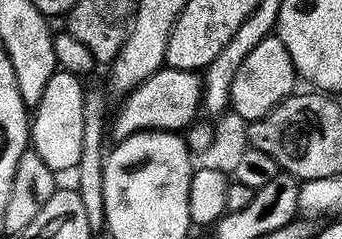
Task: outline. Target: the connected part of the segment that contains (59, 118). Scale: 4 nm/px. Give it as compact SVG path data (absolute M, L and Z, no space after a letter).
M58 71L46 83L46 91L42 91L42 99L34 107L30 117L30 147L50 167L52 172L63 175L64 172L75 170L82 159L82 135L84 134L84 91L85 82L75 73Z

